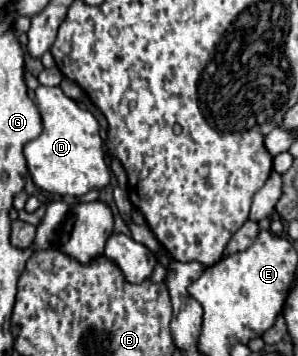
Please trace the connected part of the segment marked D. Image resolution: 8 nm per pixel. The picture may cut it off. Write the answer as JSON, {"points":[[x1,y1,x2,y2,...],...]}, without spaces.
{"points":[[39,85,35,97,43,121,43,133,29,141,23,151,33,183,43,191,61,197,81,197,91,189,105,187,109,183,109,169,105,165,97,119,87,109,81,109,73,99,69,99,59,87]]}

